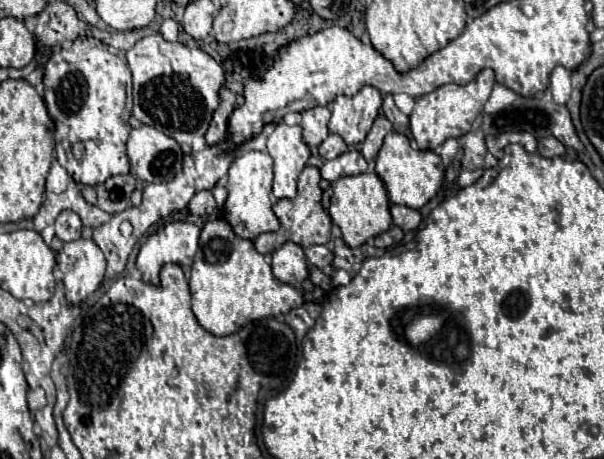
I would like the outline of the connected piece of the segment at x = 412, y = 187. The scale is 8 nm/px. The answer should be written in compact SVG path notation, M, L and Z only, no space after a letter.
M388 133L386 139L384 139L384 145L382 145L382 149L378 151L378 157L376 157L376 175L384 181L384 187L386 187L392 203L406 205L406 207L412 207L412 209L420 209L440 189L444 169L442 169L440 157L434 151L412 149L406 135Z

